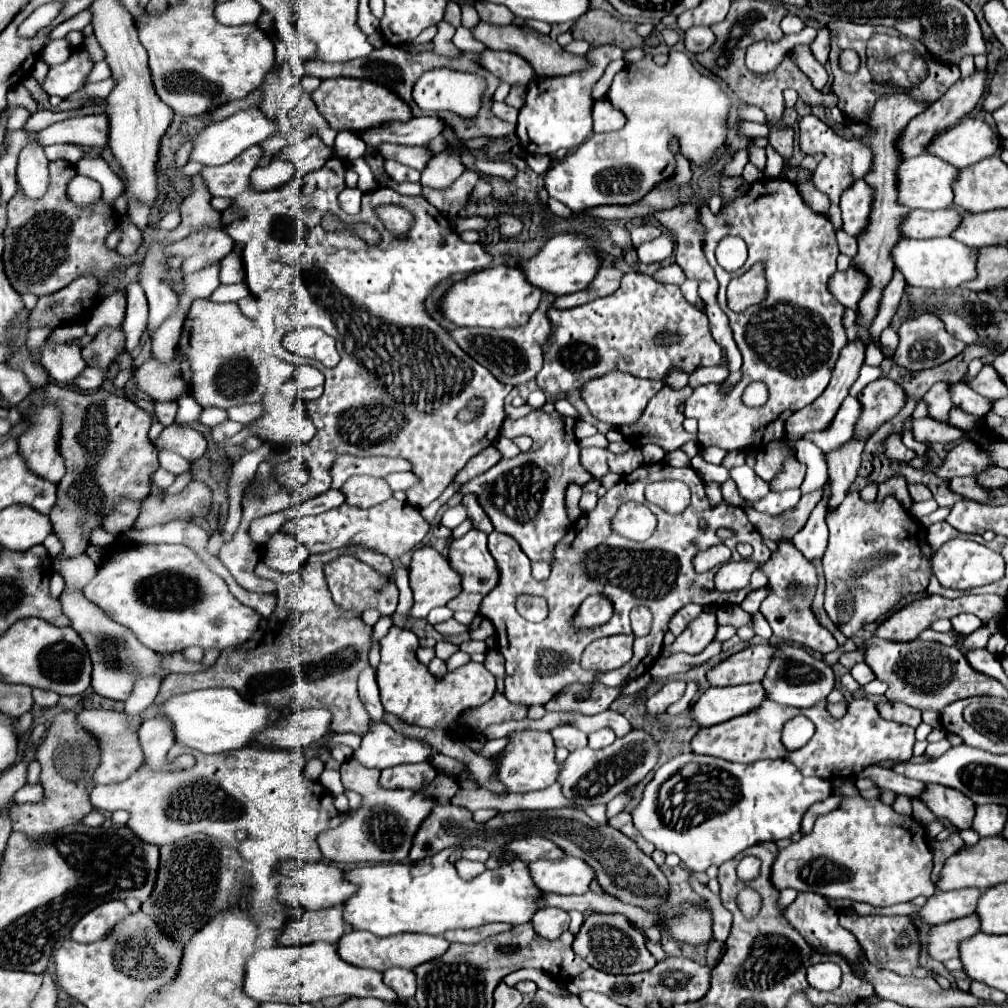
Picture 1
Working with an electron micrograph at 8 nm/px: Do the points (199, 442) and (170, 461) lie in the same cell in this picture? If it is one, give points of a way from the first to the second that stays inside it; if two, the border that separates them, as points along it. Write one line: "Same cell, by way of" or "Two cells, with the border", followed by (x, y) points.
Two cells, with the border (158, 447), (167, 449), (168, 451), (176, 452), (178, 455), (184, 456), (184, 459), (187, 459), (191, 462)

